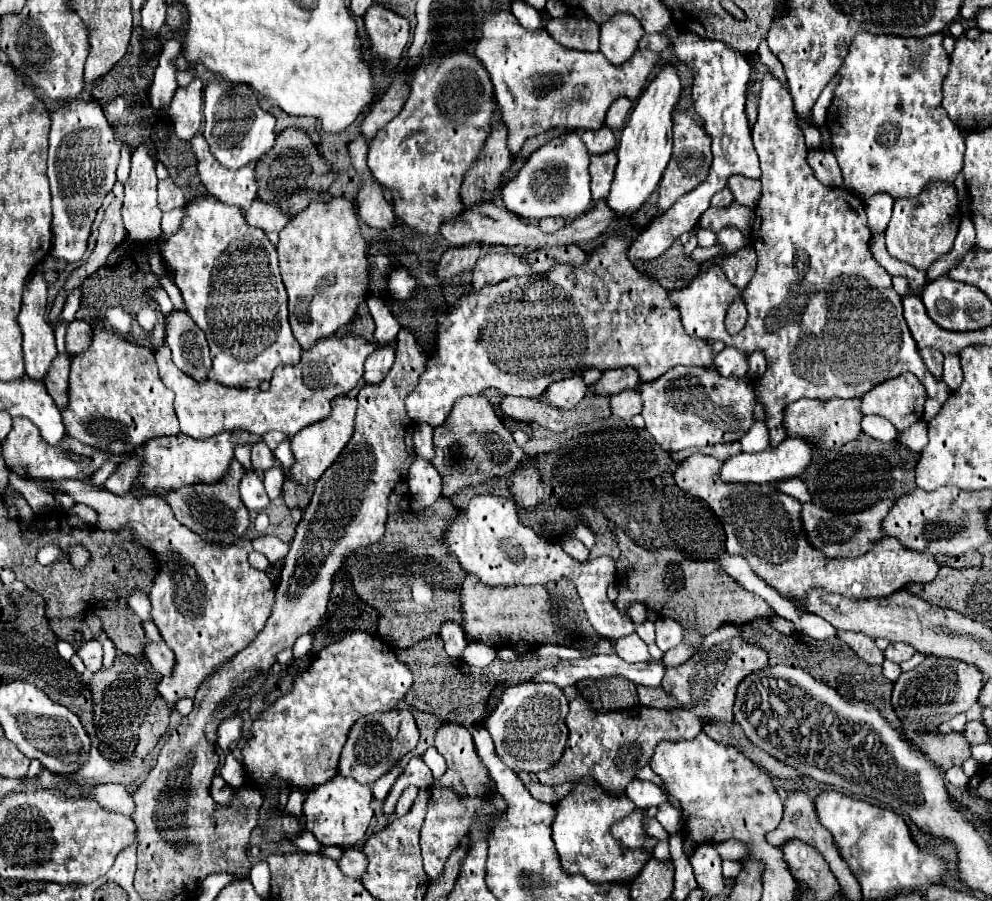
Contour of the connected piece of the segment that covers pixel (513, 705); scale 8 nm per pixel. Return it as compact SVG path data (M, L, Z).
M516 684L504 690L500 704L486 718L500 760L514 772L540 772L556 764L562 756L568 728L564 724L568 702L560 688L554 684Z

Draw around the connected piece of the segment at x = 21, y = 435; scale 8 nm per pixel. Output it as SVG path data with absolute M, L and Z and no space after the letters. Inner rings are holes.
M12 418L12 430L10 434L4 438L2 442L2 456L4 456L4 462L8 466L10 472L16 472L18 476L28 476L28 478L48 478L48 480L70 480L70 478L84 478L84 470L80 470L70 458L66 458L66 452L76 452L76 454L82 454L82 456L88 456L92 458L92 466L94 470L98 470L108 458L114 460L116 464L124 462L128 458L128 454L122 454L122 456L112 456L112 454L106 454L98 448L90 448L86 444L80 444L78 440L74 438L66 438L60 446L52 448L50 444L46 444L38 432L38 428L30 422L30 420L24 420L24 418Z

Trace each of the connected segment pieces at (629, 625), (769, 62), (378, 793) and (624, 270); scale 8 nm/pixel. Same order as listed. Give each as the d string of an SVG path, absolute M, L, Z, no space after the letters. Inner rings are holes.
M476 494L466 508L458 510L456 518L448 520L448 526L442 532L442 544L456 556L466 574L478 576L480 582L488 586L548 586L566 578L574 582L588 620L600 636L620 640L634 632L634 622L624 618L606 596L606 586L616 574L616 562L610 556L600 556L588 562L572 560L558 542L538 536L532 528L520 522L512 498Z
M766 39L760 43L757 54L759 55L760 61L768 67L770 72L772 72L782 84L788 85L783 65L770 51Z
M396 764L396 768L390 768L388 770L388 774L384 774L380 780L376 780L374 782L374 798L378 798L378 800L384 800L386 798L386 794L390 792L390 788L392 788L392 784L394 784L394 780L398 778L398 764Z
M610 236L602 246L594 248L588 254L588 260L584 264L580 264L580 268L568 268L568 264L560 264L560 268L552 268L552 272L546 274L536 274L536 276L518 276L518 278L508 278L502 280L500 284L492 284L492 286L484 286L482 290L474 290L470 294L464 294L456 306L452 308L452 314L448 312L446 316L438 318L438 350L436 356L428 360L426 364L426 372L420 376L420 384L416 386L416 390L406 398L406 412L410 414L410 418L414 422L424 422L430 426L442 426L448 412L452 410L456 398L466 396L466 394L482 394L486 388L496 388L502 394L510 394L510 396L524 396L524 398L540 398L542 392L556 380L568 378L572 374L578 374L586 368L600 368L600 370L608 370L608 368L624 368L630 366L638 372L640 384L652 382L656 378L660 378L664 372L668 372L672 366L676 364L684 364L684 366L708 366L712 362L714 352L708 348L708 344L704 340L696 340L690 338L680 322L680 314L678 310L670 304L670 300L666 298L666 290L660 284L650 284L640 272L634 270L634 266L628 260L628 248L632 244L632 238L628 236ZM642 306L642 310L636 314L634 308Z

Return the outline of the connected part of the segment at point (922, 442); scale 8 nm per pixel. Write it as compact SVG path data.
M918 420L916 424L912 424L910 428L906 428L904 432L898 434L898 442L908 446L912 452L922 452L924 446L928 444L928 436L926 436L926 422Z

